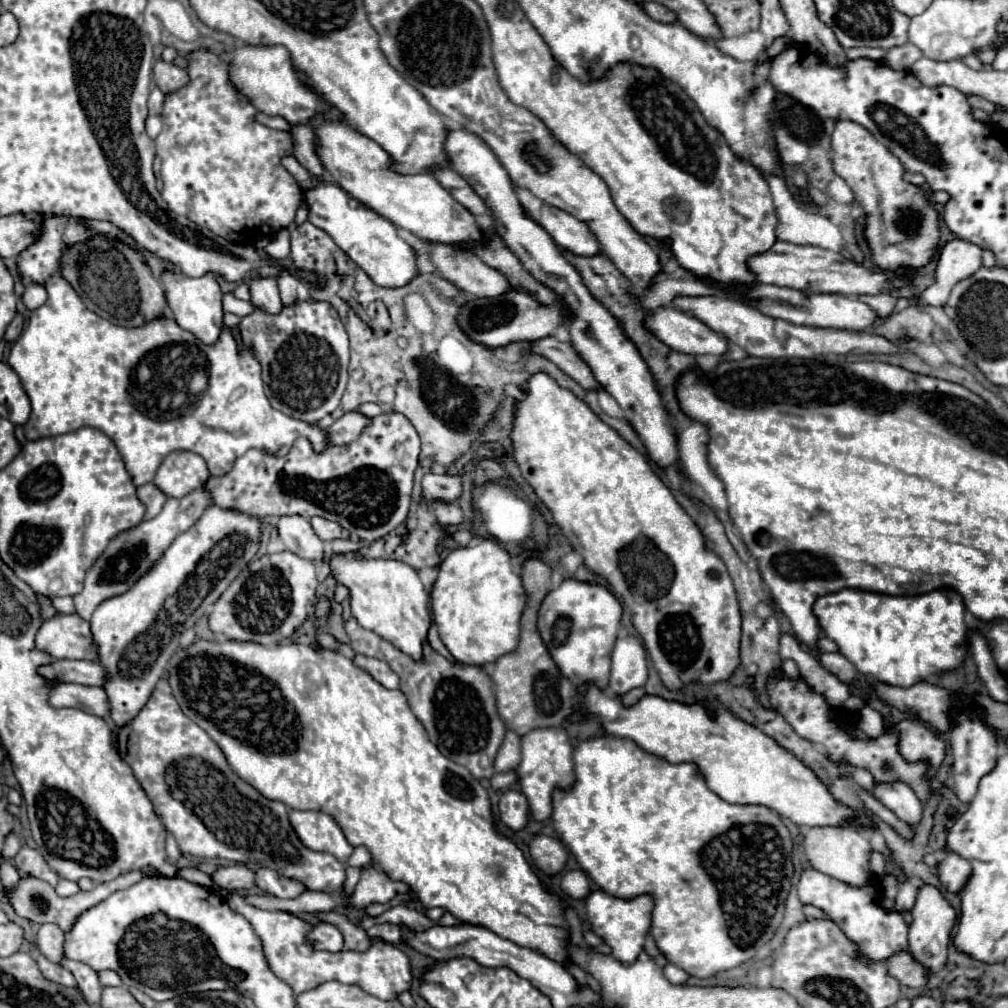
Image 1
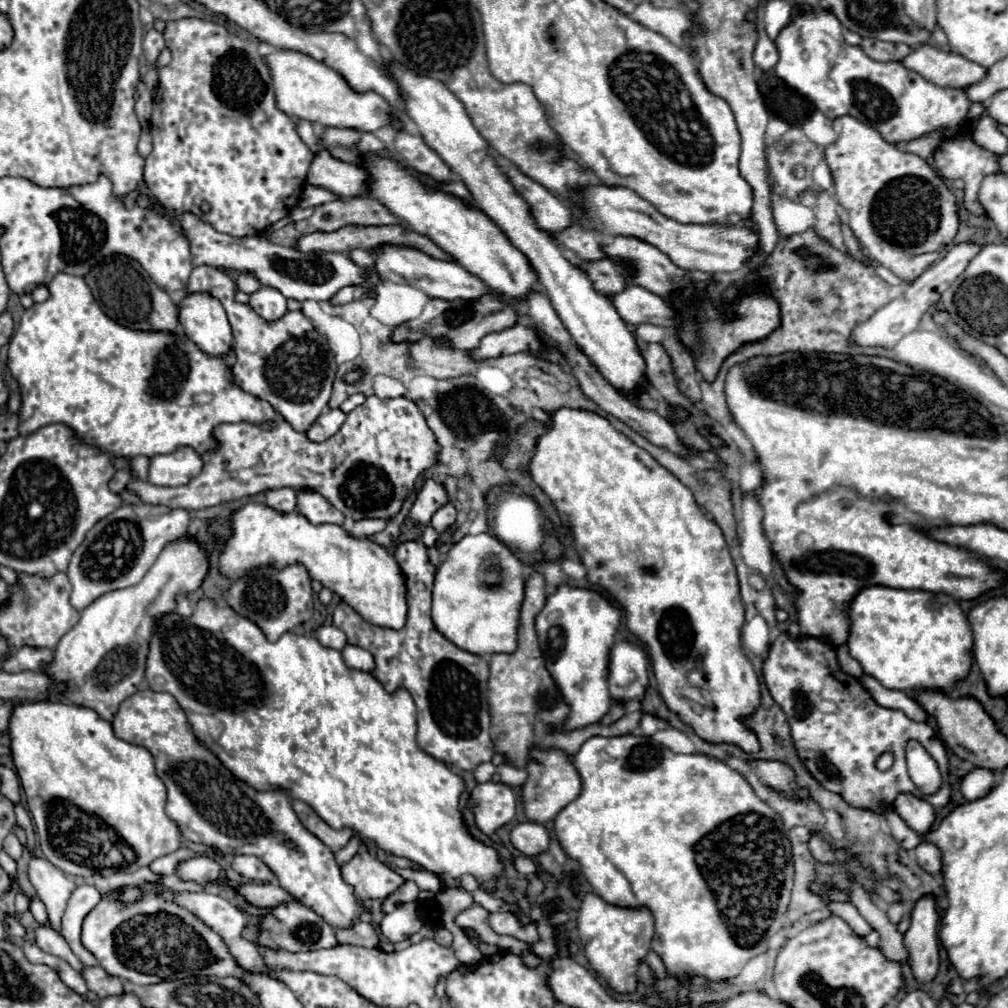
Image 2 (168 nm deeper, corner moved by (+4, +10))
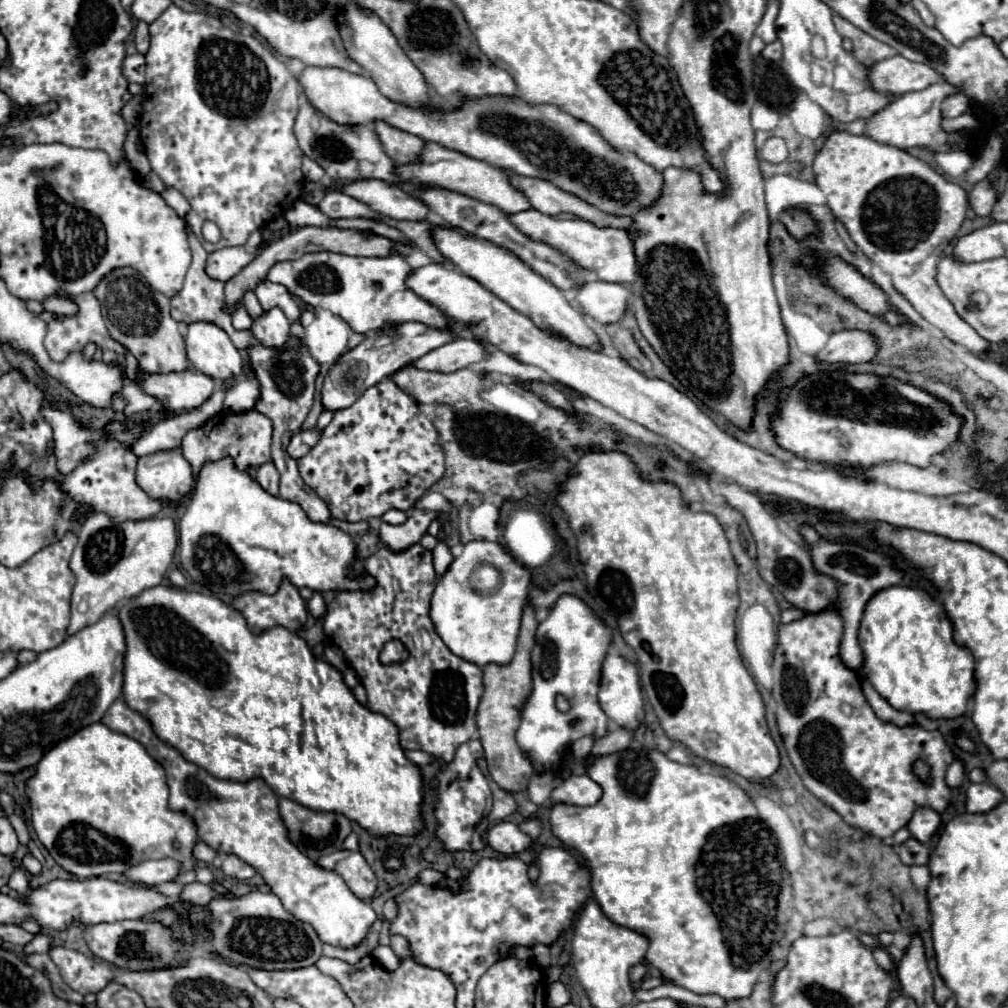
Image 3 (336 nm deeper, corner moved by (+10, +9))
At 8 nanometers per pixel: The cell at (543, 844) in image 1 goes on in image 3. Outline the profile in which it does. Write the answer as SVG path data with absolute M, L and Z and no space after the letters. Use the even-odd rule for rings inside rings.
M501 821L485 831L485 841L489 847L493 847L497 853L503 855L515 855L525 851L531 845L531 837L523 833L515 823Z

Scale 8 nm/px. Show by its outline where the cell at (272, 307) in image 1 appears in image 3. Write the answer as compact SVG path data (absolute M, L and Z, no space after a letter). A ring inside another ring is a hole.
M271 309L255 319L251 333L255 333L255 337L259 337L259 341L263 341L269 349L283 349L287 337L291 337L289 321L281 309Z

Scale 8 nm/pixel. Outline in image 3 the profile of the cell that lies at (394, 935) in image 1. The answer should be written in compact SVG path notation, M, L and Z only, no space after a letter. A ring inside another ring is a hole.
M393 935L391 937L391 949L395 951L395 955L397 955L399 961L403 961L403 959L407 959L411 955L409 941L405 937L401 937L401 935Z

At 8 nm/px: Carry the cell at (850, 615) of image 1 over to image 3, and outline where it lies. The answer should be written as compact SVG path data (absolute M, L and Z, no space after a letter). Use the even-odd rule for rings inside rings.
M889 587L879 591L865 607L859 645L865 653L861 675L869 679L875 691L887 699L895 709L909 713L923 713L931 719L957 719L967 711L967 701L975 693L973 657L965 647L953 643L953 627L945 615L943 605L927 591L917 587Z

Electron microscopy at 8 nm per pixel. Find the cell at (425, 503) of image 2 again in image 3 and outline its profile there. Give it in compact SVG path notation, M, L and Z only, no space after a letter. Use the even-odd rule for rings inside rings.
M415 511L415 513L409 513L409 519L407 523L403 525L389 525L389 523L381 523L379 527L379 541L399 553L415 543L419 543L419 539L425 535L429 523L435 519L437 515L435 513L423 513L423 511Z

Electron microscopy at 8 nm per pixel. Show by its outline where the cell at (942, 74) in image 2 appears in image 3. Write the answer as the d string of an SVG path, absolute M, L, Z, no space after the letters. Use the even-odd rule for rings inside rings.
M895 55L867 67L867 79L871 81L871 87L879 93L903 95L909 91L927 89L943 77L929 65Z

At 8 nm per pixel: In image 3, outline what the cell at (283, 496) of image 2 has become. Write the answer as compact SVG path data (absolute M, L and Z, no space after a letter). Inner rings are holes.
M263 463L263 465L259 465L255 479L257 479L257 483L259 483L265 491L269 491L271 495L279 495L279 473L277 473L277 469L275 469L273 463Z

